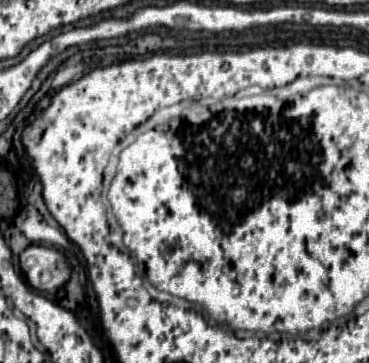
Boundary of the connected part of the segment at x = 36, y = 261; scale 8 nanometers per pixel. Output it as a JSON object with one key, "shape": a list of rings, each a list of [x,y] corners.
{"shape":[[[28,245],[20,253],[18,265],[20,271],[26,275],[26,282],[38,291],[50,291],[62,287],[70,277],[66,257],[52,247]]]}

